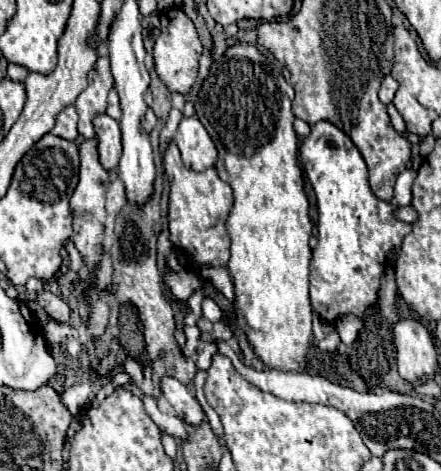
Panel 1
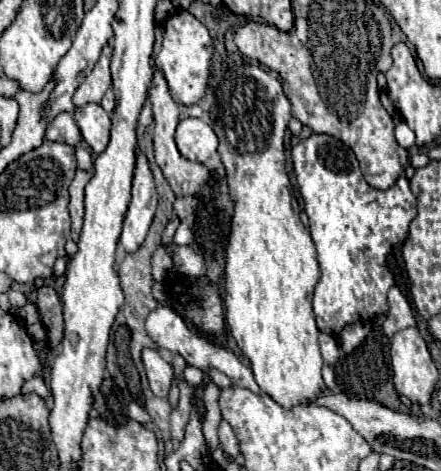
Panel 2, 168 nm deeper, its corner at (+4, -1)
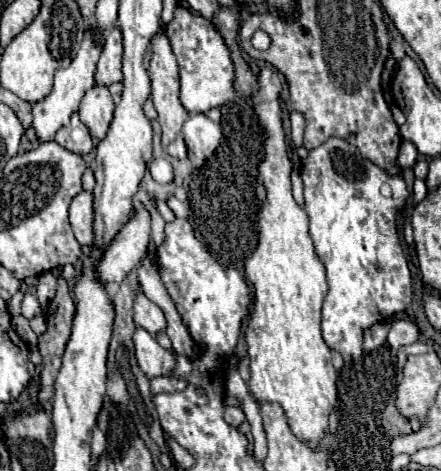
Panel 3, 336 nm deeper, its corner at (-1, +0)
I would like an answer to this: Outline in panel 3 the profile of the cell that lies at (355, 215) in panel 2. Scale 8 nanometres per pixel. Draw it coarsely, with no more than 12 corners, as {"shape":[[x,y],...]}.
{"shape":[[328,138],[302,162],[326,266],[322,336],[344,360],[412,302],[410,192]]}

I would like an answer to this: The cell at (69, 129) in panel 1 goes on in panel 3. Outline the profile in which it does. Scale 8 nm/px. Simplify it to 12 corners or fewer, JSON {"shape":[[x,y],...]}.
{"shape":[[78,114],[56,132],[60,146],[80,156],[90,154],[88,128]]}

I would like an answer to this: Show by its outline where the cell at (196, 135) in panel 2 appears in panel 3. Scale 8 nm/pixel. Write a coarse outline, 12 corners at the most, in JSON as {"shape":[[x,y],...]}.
{"shape":[[204,114],[182,126],[188,152],[202,160],[222,144],[220,124]]}

